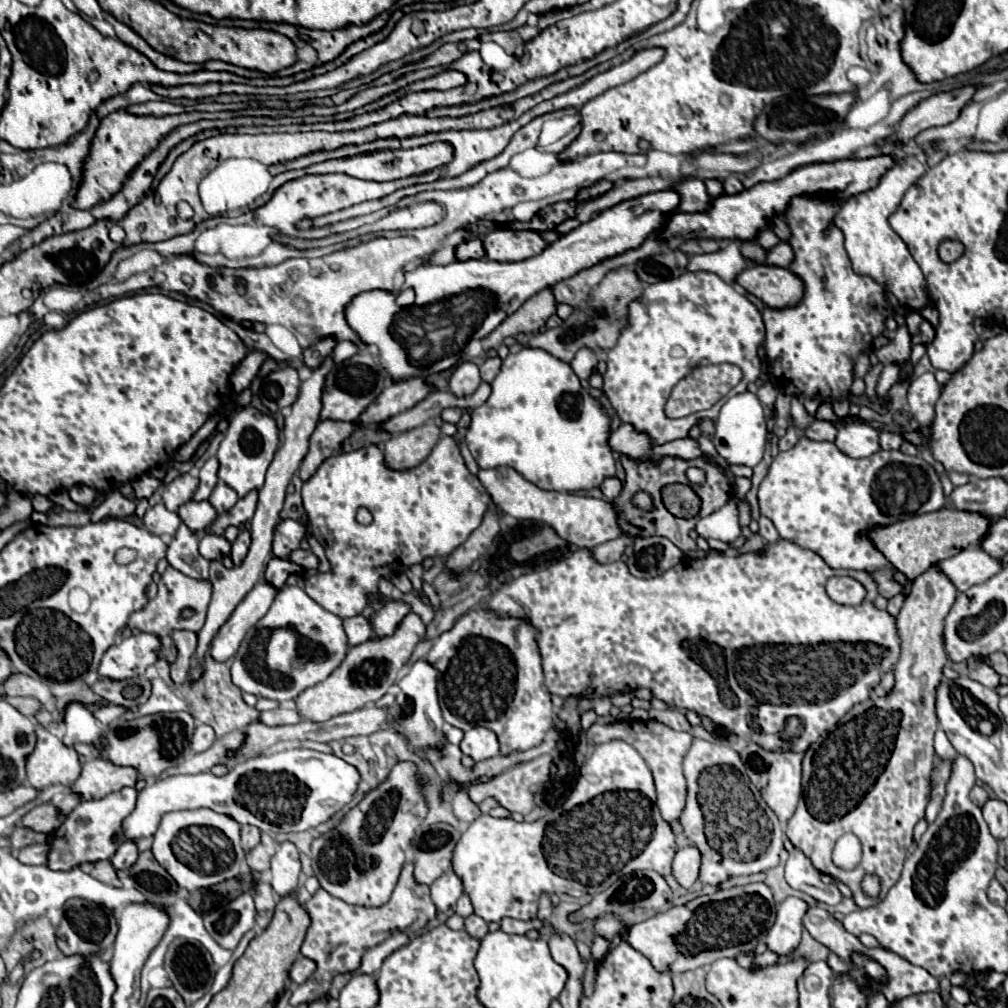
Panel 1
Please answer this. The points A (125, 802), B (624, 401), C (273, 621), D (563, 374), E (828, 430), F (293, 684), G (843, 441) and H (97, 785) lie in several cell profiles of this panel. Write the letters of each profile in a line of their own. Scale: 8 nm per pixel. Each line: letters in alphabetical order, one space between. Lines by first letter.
A
B
C F
D
E
G
H

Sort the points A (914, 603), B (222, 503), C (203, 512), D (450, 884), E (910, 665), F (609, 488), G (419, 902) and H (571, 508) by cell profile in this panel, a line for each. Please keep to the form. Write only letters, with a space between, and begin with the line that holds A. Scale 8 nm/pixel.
A E
B
C
D
F
G
H

